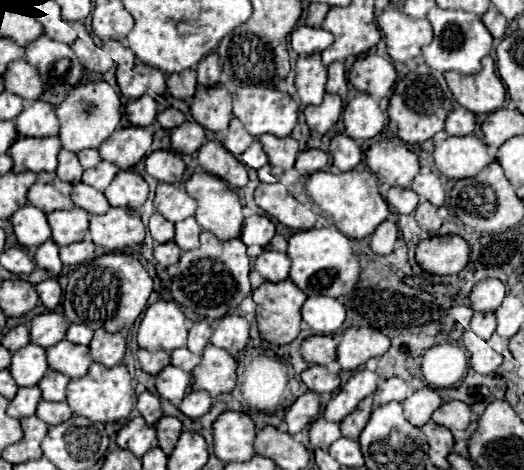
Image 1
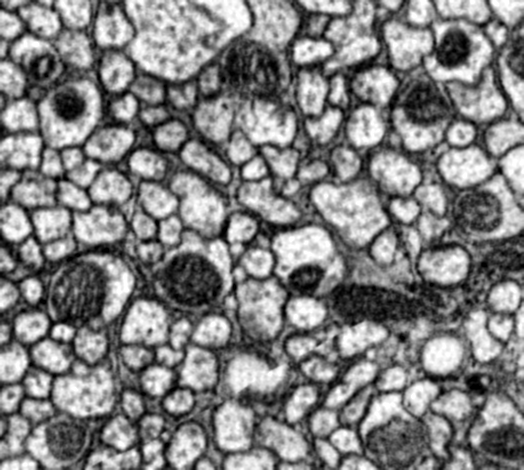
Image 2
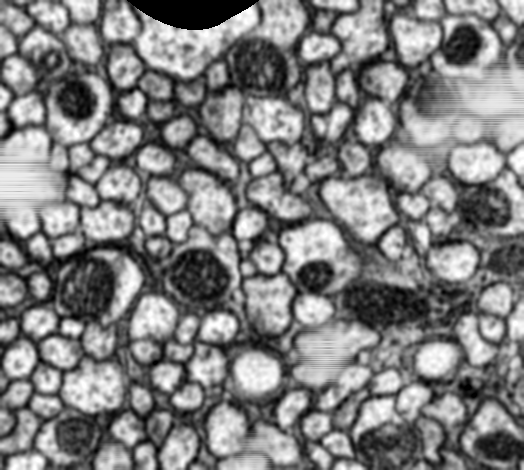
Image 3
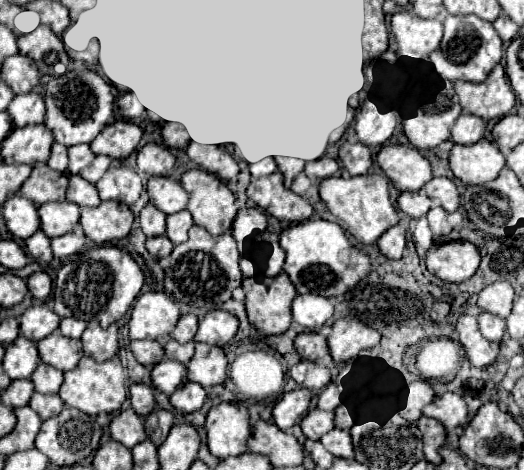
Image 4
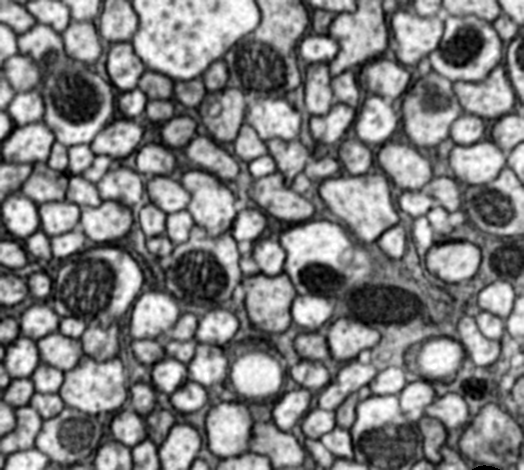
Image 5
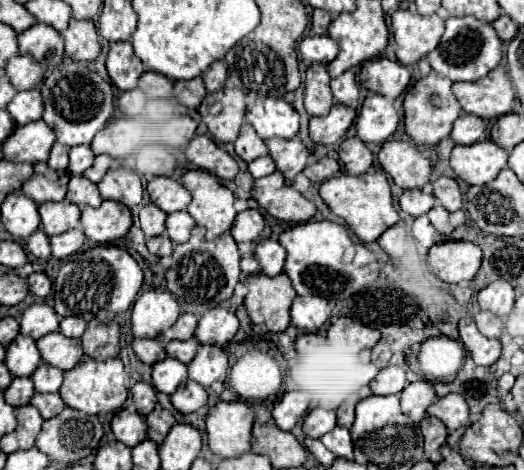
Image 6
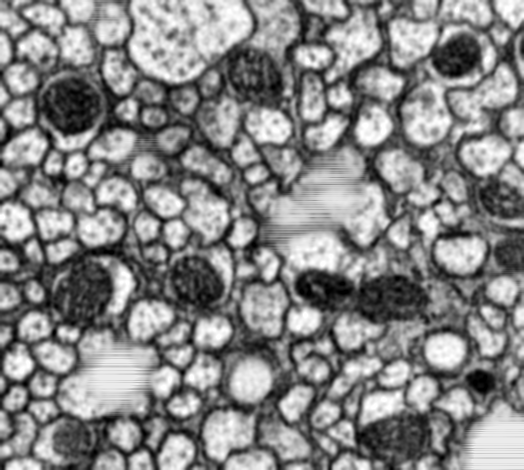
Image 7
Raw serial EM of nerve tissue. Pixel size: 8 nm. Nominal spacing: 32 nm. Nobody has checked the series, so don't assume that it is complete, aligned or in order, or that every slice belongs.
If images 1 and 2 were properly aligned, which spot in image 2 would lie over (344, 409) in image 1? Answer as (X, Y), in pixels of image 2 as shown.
(343, 399)

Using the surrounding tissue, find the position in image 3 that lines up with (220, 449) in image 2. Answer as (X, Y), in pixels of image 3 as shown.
(212, 453)

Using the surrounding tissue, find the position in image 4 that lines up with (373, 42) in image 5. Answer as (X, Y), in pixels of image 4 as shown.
(373, 42)

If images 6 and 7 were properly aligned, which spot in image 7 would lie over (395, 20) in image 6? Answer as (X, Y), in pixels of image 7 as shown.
(390, 27)

